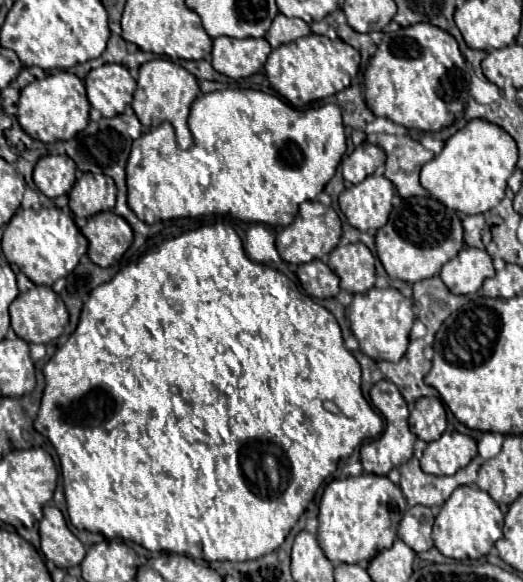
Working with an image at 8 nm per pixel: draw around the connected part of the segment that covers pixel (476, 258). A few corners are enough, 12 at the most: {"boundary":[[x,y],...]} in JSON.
{"boundary":[[465,247],[441,269],[455,295],[469,295],[493,277],[483,249]]}

